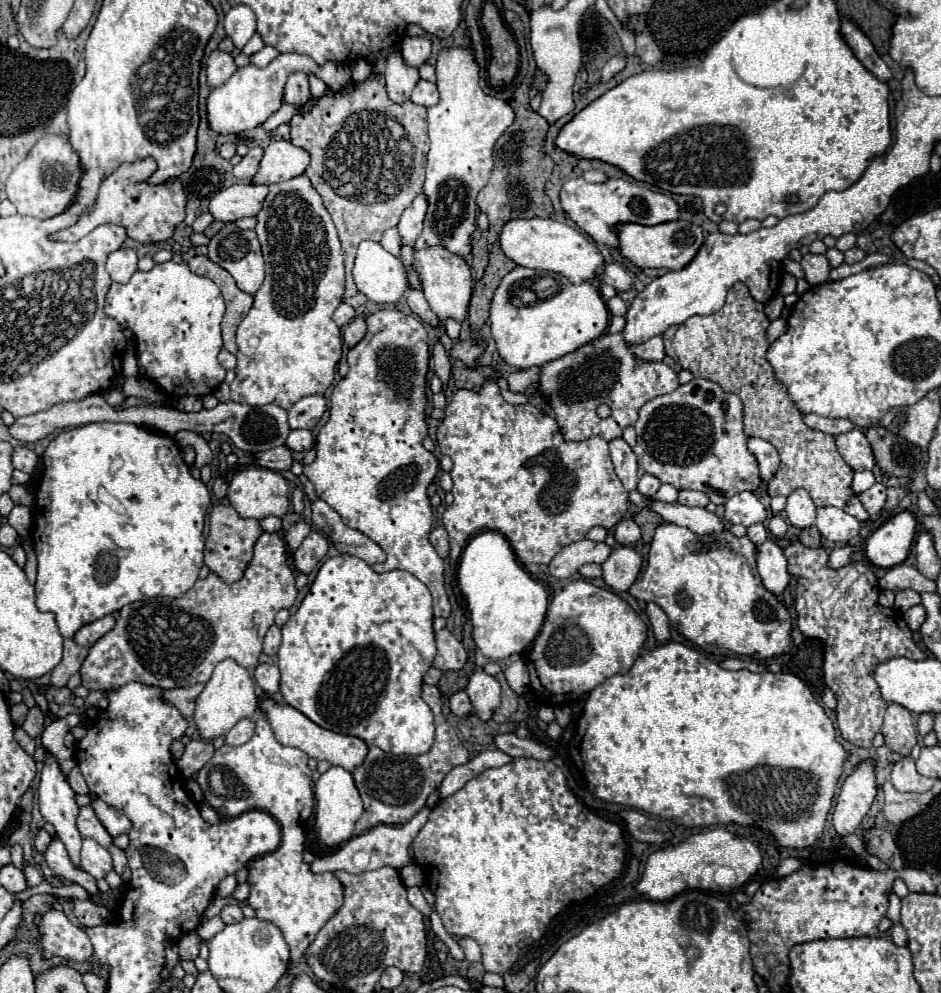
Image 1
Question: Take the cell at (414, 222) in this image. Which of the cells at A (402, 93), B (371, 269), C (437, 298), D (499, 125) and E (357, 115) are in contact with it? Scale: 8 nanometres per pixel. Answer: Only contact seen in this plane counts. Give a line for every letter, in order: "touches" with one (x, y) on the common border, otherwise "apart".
A: apart
B: touches (406, 270)
C: touches (414, 271)
D: touches (423, 219)
E: touches (406, 207)

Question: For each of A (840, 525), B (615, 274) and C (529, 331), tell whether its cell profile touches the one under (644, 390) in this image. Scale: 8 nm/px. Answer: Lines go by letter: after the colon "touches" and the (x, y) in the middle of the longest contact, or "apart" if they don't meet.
A: apart
B: apart
C: touches (573, 350)

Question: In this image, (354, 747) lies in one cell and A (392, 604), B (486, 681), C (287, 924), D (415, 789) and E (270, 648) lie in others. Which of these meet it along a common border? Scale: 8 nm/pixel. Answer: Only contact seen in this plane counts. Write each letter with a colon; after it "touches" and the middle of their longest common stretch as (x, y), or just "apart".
A: touches (326, 728)
B: apart
C: touches (278, 740)
D: touches (363, 760)
E: apart

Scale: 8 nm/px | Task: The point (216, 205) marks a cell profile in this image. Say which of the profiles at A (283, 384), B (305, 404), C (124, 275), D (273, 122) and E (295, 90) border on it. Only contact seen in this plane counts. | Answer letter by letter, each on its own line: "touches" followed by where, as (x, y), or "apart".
A: touches (264, 200)
B: apart
C: apart
D: apart
E: apart

